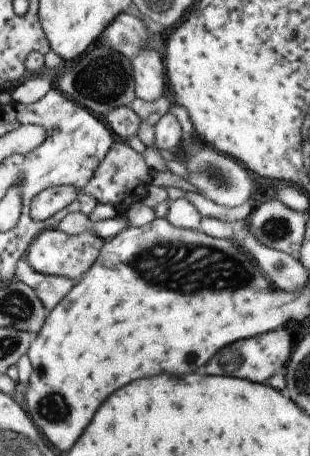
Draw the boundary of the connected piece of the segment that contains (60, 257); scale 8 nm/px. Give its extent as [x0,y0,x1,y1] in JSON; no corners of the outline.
[26,230,106,282]

